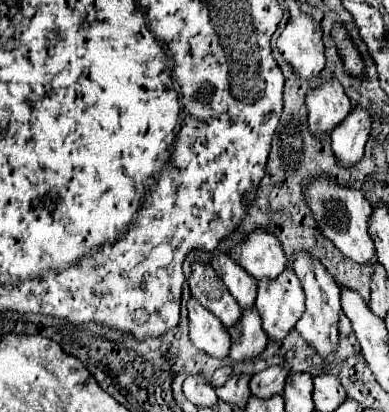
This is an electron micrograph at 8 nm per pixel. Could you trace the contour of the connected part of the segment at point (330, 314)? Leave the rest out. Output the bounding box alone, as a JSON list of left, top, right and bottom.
[293,253,341,359]

